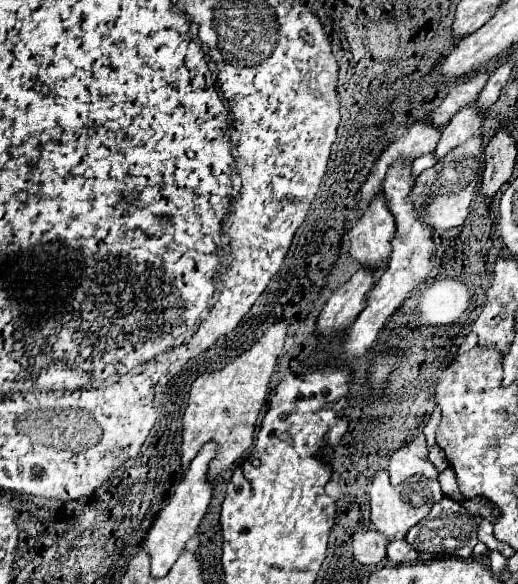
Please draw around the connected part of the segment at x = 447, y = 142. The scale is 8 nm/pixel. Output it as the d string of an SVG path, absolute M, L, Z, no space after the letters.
M465 107L459 113L455 113L449 125L443 127L441 139L435 149L435 157L443 159L451 149L465 143L471 135L475 135L481 129L483 121L485 121L485 113L479 111L477 107Z

